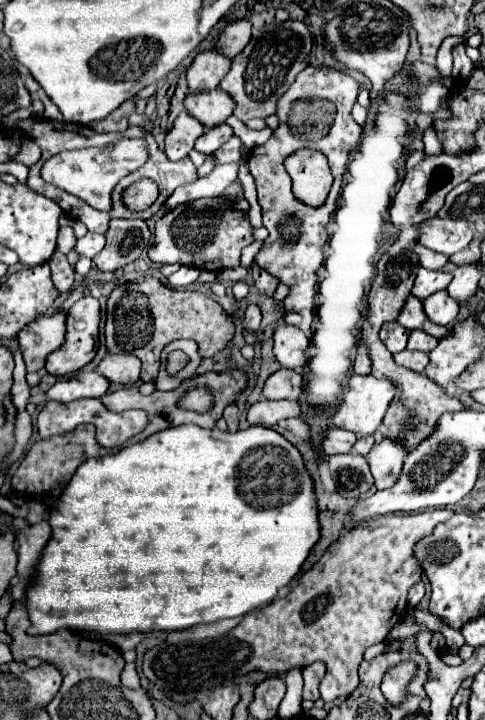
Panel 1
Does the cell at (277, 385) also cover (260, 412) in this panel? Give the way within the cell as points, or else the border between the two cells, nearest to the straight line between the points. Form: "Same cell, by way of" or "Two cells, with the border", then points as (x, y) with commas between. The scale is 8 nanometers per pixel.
Two cells, with the border (262, 397), (267, 398), (268, 400), (288, 399), (298, 401)

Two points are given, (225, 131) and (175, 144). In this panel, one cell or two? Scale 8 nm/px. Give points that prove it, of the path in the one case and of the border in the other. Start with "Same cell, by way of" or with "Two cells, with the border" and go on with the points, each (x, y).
Two cells, with the border (194, 149), (196, 140), (207, 130), (207, 127)

